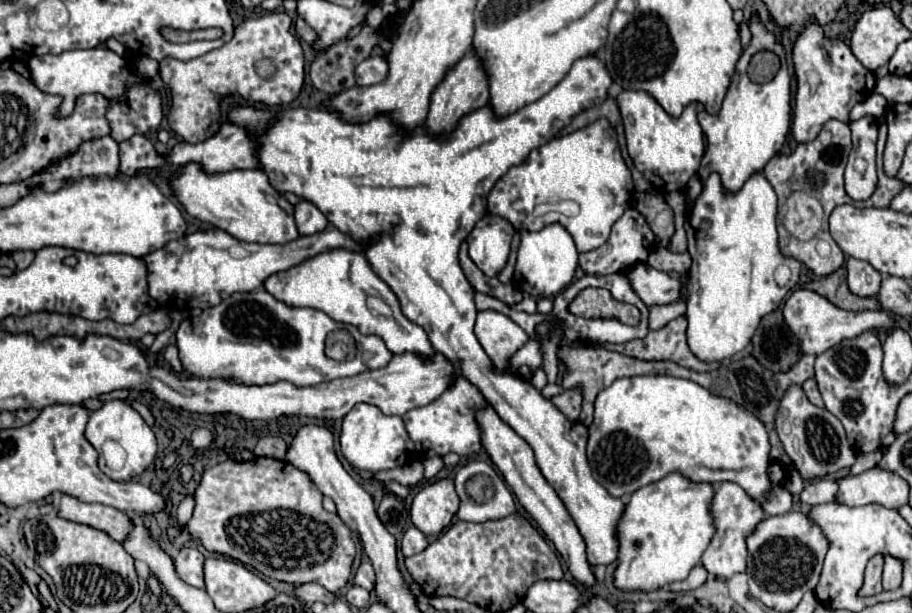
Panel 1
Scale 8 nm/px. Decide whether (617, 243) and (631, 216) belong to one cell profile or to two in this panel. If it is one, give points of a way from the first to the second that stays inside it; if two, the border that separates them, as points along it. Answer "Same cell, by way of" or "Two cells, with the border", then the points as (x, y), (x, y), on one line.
Same cell, by way of (625, 227)

